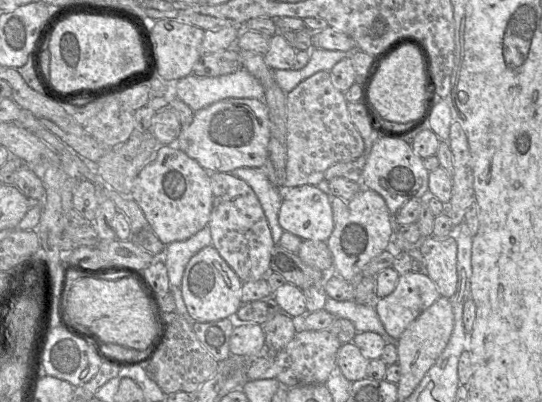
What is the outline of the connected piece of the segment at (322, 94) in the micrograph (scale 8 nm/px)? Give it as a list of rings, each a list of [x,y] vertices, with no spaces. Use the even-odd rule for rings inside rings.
[[[319,71],[300,82],[286,99],[286,177],[283,188],[317,186],[325,171],[339,162],[360,157],[364,140],[350,120],[344,93],[335,88],[329,71]]]

